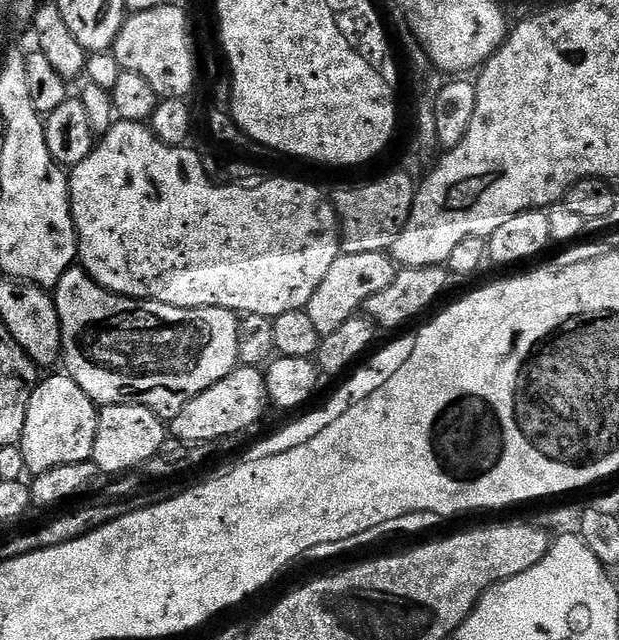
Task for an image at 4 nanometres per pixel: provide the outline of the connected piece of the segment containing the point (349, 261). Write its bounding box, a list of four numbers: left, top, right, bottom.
[307,252,398,336]

